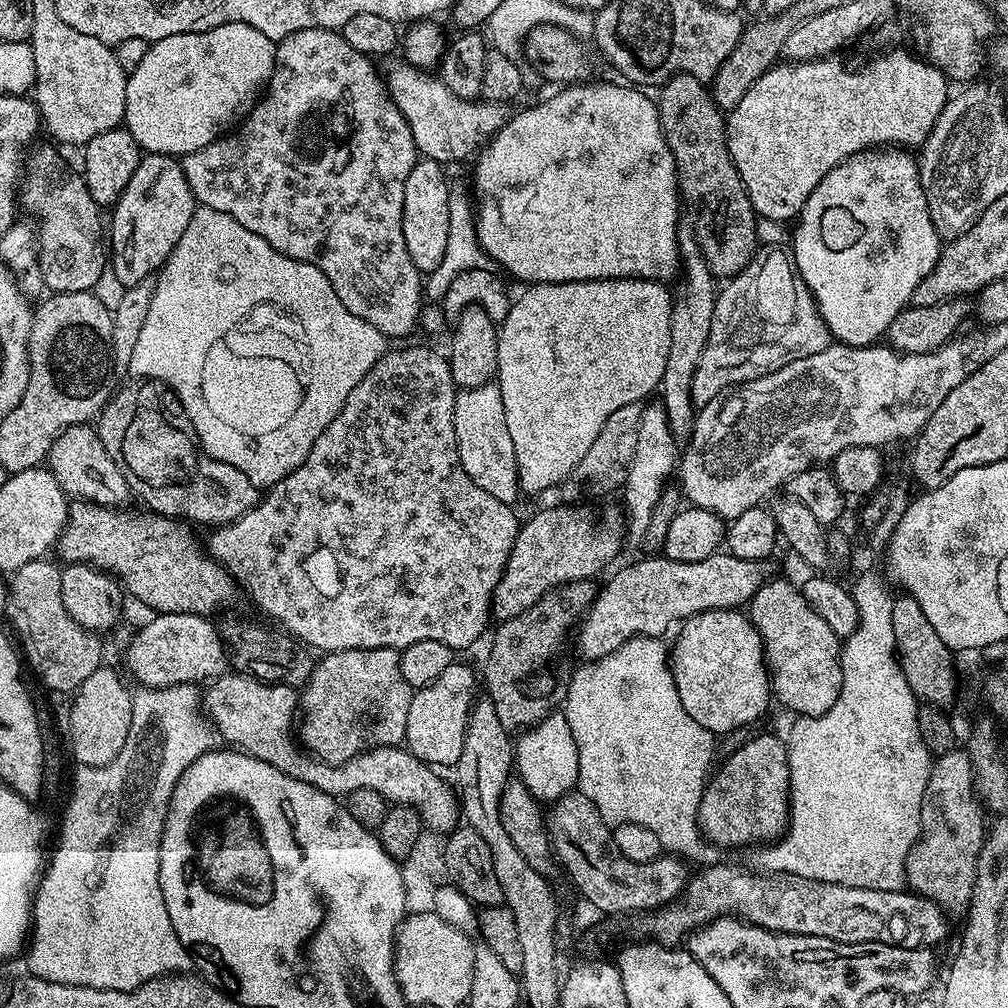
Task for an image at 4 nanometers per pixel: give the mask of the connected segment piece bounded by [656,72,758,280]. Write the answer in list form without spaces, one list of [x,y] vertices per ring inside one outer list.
[[[688,72],[672,76],[659,92],[656,101],[660,125],[676,162],[681,195],[692,212],[696,241],[713,276],[731,279],[749,264],[758,250],[758,217],[729,154],[725,115],[710,97],[705,83]]]

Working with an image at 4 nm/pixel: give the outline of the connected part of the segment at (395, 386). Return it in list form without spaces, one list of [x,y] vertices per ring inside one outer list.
[[[395,348],[385,352],[366,378],[350,390],[346,406],[342,406],[338,418],[318,434],[318,442],[314,442],[314,450],[310,450],[306,462],[286,479],[271,485],[248,513],[229,524],[213,527],[209,531],[212,533],[208,536],[208,544],[206,540],[208,555],[228,569],[243,595],[245,592],[270,619],[277,620],[281,624],[277,625],[287,635],[320,654],[359,648],[402,650],[414,642],[442,642],[453,650],[470,647],[490,621],[492,596],[510,558],[514,538],[520,533],[521,521],[512,513],[513,505],[498,502],[498,498],[486,494],[462,466],[454,434],[454,402],[458,387],[451,377],[449,361],[428,348]]]

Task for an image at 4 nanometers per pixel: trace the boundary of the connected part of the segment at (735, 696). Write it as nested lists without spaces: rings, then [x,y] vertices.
[[[706,610],[679,625],[676,645],[670,648],[670,667],[678,698],[698,726],[713,734],[755,725],[770,704],[770,677],[764,662],[764,643],[743,611]]]

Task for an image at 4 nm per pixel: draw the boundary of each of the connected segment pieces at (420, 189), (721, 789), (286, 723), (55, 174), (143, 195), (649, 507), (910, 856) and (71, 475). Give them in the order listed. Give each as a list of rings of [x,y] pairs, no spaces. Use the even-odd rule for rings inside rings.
[[[420,158],[406,178],[406,194],[402,202],[402,238],[406,238],[406,254],[410,254],[410,262],[414,262],[414,266],[422,274],[434,271],[441,262],[446,249],[446,238],[449,237],[447,194],[450,180],[444,177],[444,172],[446,172],[445,165],[439,164],[437,160]]]
[[[756,734],[725,760],[707,781],[698,806],[696,820],[704,839],[720,850],[743,844],[764,846],[779,840],[788,826],[792,799],[787,743],[781,737]]]
[[[224,674],[213,679],[207,685],[208,692],[206,688],[202,696],[203,711],[214,725],[219,739],[221,736],[228,743],[225,745],[247,752],[249,756],[257,756],[281,768],[294,779],[312,784],[318,790],[337,798],[347,797],[348,793],[359,787],[369,787],[380,792],[393,805],[406,804],[413,808],[427,831],[429,828],[432,832],[447,834],[457,827],[462,809],[453,785],[451,788],[440,777],[443,775],[434,770],[433,765],[422,763],[407,747],[371,748],[368,752],[350,758],[345,764],[325,764],[301,751],[294,739],[294,721],[298,716],[297,689],[288,684],[270,684],[254,680],[251,676],[235,675]]]
[[[48,144],[33,147],[27,153],[26,179],[18,192],[18,204],[29,212],[29,217],[40,219],[38,247],[45,289],[49,293],[91,292],[104,272],[106,276],[106,224],[100,221],[102,208],[90,198],[83,175],[64,168],[59,154]]]
[[[157,152],[141,155],[130,186],[111,209],[110,272],[116,275],[120,286],[133,288],[163,269],[174,246],[178,246],[178,238],[186,234],[197,207],[196,196],[186,182],[184,165],[177,157]]]
[[[645,403],[642,407],[642,422],[638,426],[638,446],[634,450],[634,458],[630,462],[628,477],[624,483],[622,495],[622,512],[626,517],[626,540],[629,545],[639,545],[646,534],[646,526],[649,525],[650,514],[657,505],[659,496],[669,483],[668,475],[675,473],[678,468],[678,441],[672,435],[672,425],[668,422],[668,412],[663,403]]]
[[[967,751],[935,757],[920,807],[920,837],[904,857],[904,879],[912,892],[932,899],[944,912],[967,913],[986,835],[985,809],[976,794],[976,769]]]
[[[91,423],[72,425],[54,441],[46,459],[46,468],[69,497],[80,502],[95,502],[109,506],[124,506],[130,497],[130,489],[124,471],[102,442],[99,431]]]

